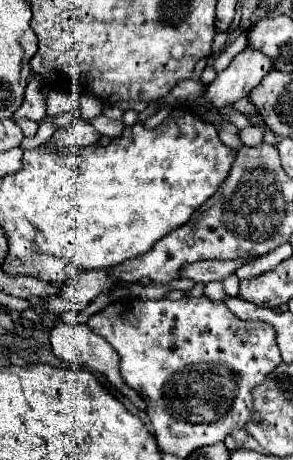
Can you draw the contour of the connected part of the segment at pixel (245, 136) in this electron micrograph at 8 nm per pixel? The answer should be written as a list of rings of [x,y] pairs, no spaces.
[[[244,127],[238,131],[238,137],[244,145],[258,145],[262,143],[262,127]]]

